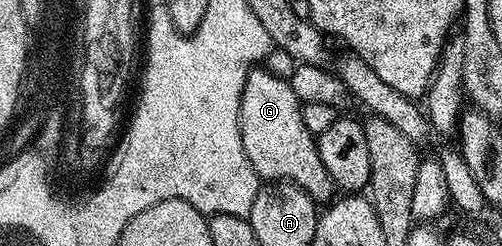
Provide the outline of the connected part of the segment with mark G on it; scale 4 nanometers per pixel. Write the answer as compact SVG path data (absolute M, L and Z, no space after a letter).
M264 66L251 67L247 74L241 104L243 149L246 150L251 166L254 167L262 181L289 180L292 184L299 185L312 200L329 202L334 199L335 185L327 174L327 166L323 166L323 162L319 158L317 137L311 134L311 130L307 130L307 125L303 122L301 106L301 99L295 94L295 90L291 90L286 77L276 76L274 72L270 72Z

